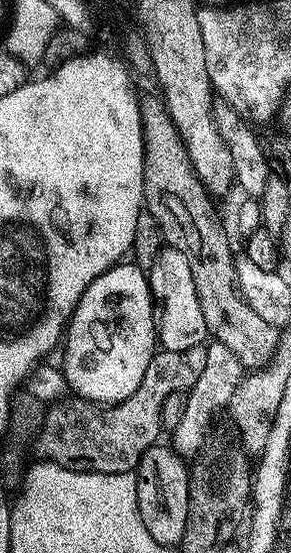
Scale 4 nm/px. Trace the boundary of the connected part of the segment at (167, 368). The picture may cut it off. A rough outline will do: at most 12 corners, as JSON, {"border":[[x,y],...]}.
{"border":[[206,345],[160,349],[137,392],[102,406],[50,403],[42,461],[138,471],[163,405],[205,372]]}

